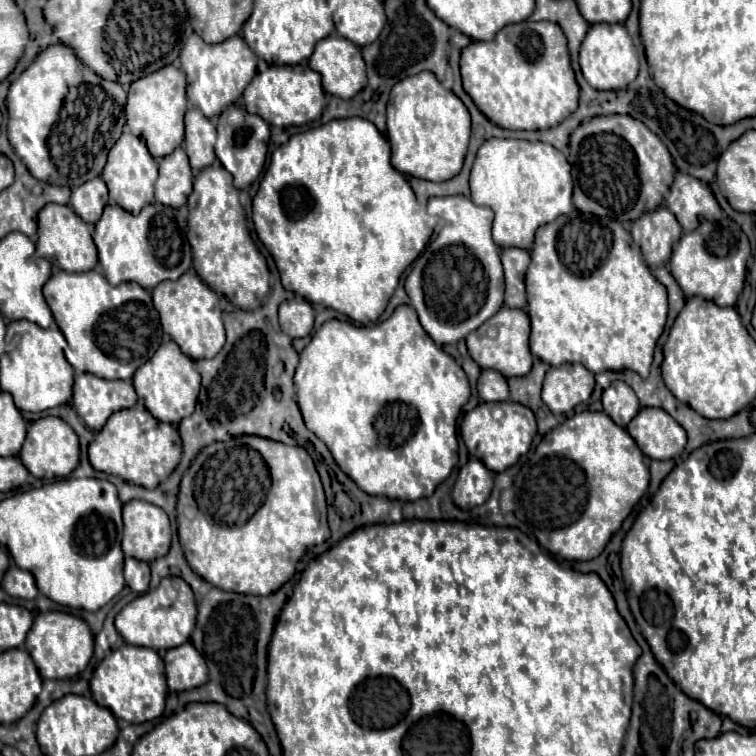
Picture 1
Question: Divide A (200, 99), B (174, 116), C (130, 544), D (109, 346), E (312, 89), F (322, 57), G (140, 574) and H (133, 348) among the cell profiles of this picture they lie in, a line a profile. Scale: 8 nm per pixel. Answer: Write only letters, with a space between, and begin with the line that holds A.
A
B
C
D H
E
F
G

